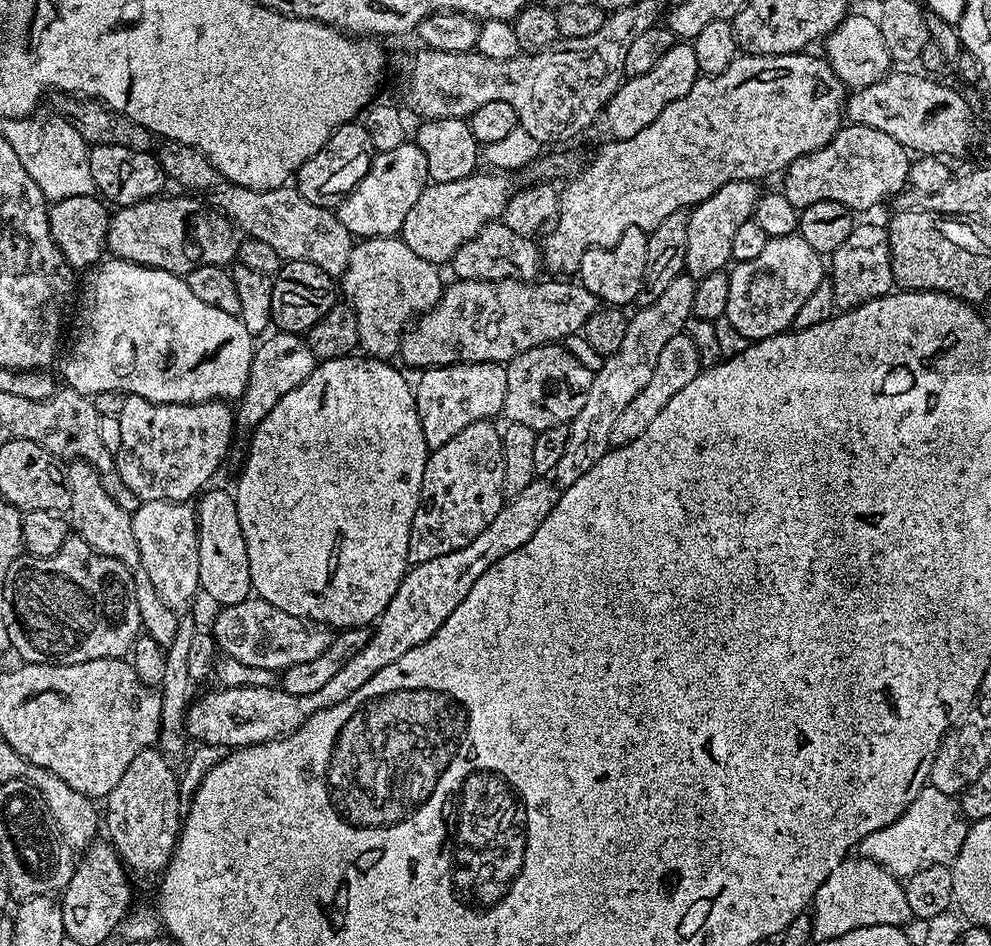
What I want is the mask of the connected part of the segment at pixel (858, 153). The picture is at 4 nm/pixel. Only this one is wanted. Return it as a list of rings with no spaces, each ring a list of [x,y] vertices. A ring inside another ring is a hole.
[[[848,124],[841,127],[840,131],[832,137],[828,144],[824,144],[818,150],[798,158],[794,163],[789,164],[782,173],[782,191],[786,198],[797,210],[809,208],[814,202],[838,202],[845,204],[849,210],[856,208],[872,208],[875,204],[880,204],[883,200],[888,200],[891,196],[900,191],[905,191],[908,182],[908,166],[910,163],[909,149],[904,148],[890,134],[882,130],[874,130],[870,126],[861,124]]]

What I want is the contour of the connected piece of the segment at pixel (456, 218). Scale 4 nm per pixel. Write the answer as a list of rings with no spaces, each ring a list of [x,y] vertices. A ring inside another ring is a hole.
[[[483,170],[471,176],[460,178],[458,182],[429,183],[418,194],[406,222],[402,222],[398,233],[418,258],[426,258],[431,264],[440,266],[442,262],[451,261],[452,256],[470,237],[474,237],[489,222],[503,217],[504,208],[508,205],[510,187],[507,175],[492,174],[487,176]]]

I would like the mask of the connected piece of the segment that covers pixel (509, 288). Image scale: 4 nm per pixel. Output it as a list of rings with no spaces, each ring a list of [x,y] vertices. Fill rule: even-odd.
[[[453,279],[451,283],[449,288],[447,285],[441,291],[436,304],[428,311],[419,313],[411,327],[399,337],[400,356],[410,367],[416,368],[415,370],[441,368],[444,364],[473,364],[474,362],[504,364],[513,360],[519,352],[525,352],[543,344],[560,342],[567,336],[579,333],[583,329],[586,318],[590,318],[590,314],[594,314],[598,307],[596,296],[590,294],[590,290],[586,290],[579,282],[552,284],[549,288],[539,288],[539,283],[528,283],[522,280]]]

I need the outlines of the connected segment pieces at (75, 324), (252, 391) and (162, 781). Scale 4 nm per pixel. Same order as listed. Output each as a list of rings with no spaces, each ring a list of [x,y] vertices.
[[[108,258],[87,269],[83,276],[84,281],[78,284],[80,305],[72,320],[72,345],[64,361],[63,356],[59,361],[64,380],[68,383],[65,385],[89,398],[98,392],[123,392],[141,395],[155,404],[193,403],[188,383],[204,380],[204,348],[224,344],[220,332],[224,332],[224,324],[228,324],[232,316],[194,298],[187,279],[174,272]]]
[[[276,330],[264,339],[255,345],[250,362],[250,378],[244,381],[244,395],[239,397],[234,410],[234,422],[239,433],[249,433],[255,429],[264,420],[264,412],[278,406],[280,399],[302,383],[318,363],[314,354],[310,354],[307,343],[297,333]]]
[[[159,747],[143,748],[134,762],[126,766],[126,774],[118,778],[118,786],[114,786],[114,790],[106,797],[107,839],[116,849],[121,861],[133,873],[159,873],[167,865],[178,839],[176,827],[182,816],[182,793],[178,772],[168,765],[168,761],[169,757]]]

